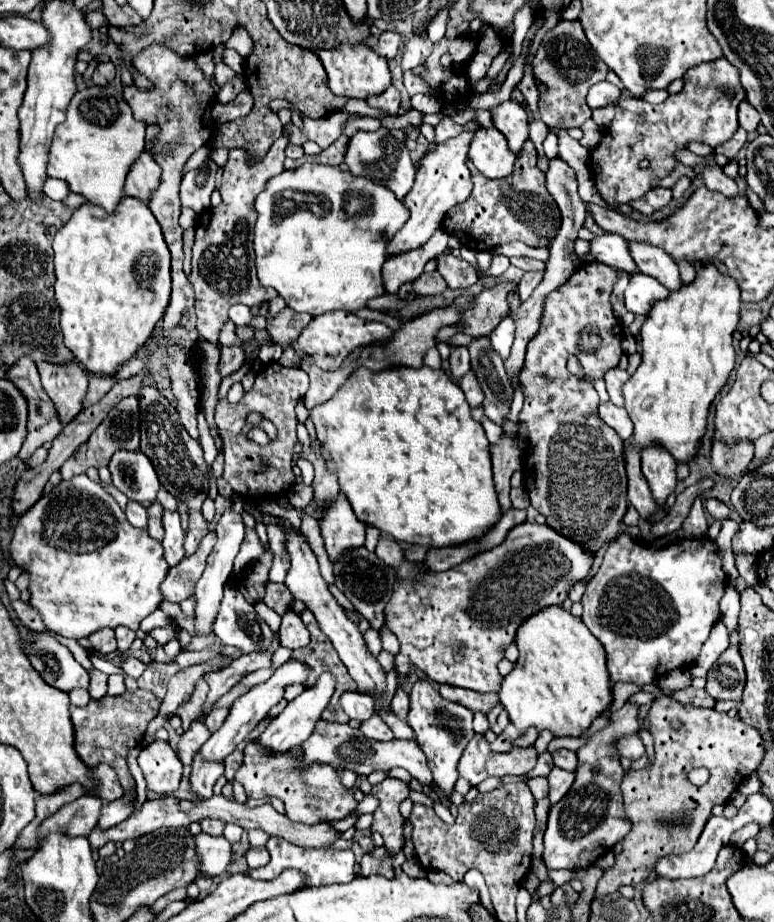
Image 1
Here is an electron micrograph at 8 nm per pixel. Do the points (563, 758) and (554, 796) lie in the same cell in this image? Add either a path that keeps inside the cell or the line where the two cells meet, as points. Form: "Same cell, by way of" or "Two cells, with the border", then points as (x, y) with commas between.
Two cells, with the border (555, 767), (561, 768), (562, 770), (575, 772)

